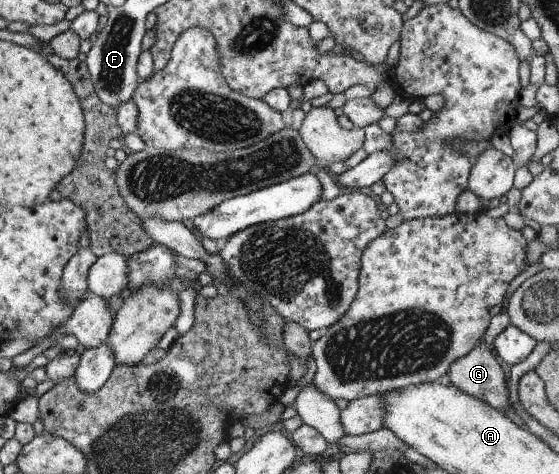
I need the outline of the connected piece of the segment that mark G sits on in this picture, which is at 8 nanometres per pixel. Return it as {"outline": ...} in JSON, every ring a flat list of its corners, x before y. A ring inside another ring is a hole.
{"outline":[[538,262,530,263,520,274,515,276,508,285,506,290,506,296,504,297,503,304,500,306,502,312,492,316,484,335,478,340,476,347,466,356,457,359,449,368,446,376,448,382,466,392,469,396,473,398,478,398,482,403,488,404,492,409,504,411,506,407,510,404,508,402,508,390,506,388,507,383,504,381,504,374,500,364,496,362,496,358,492,356,491,345,493,348,494,340,496,336,500,335,509,326,508,313,506,312,505,305,508,304,508,298,510,294,524,282,524,280,531,278,540,270]]}

